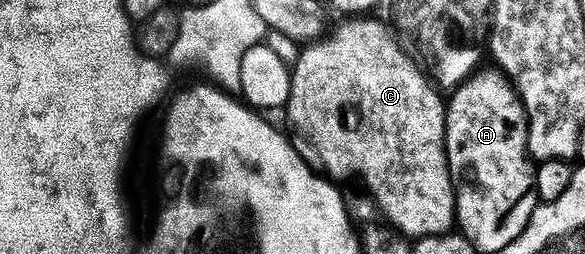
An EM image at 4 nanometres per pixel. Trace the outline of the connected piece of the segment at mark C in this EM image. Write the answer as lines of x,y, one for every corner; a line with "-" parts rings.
351,18
343,24
335,33
324,35
322,38
308,43
299,53
291,68
291,85
289,86
289,98
285,105
285,113
291,119
291,124
311,143
313,151
319,155
319,160
323,163
322,171
326,173
332,181
347,180
350,176
360,176
363,179
362,187
366,189
375,207
385,217
386,223
392,228
403,233
408,238
418,238
420,236
441,236
450,233
456,227
455,223
455,188
451,185
451,175
447,165
447,151
443,145
443,135
445,134
445,100
440,89
432,84
424,76
423,71
411,61
410,55
399,49
399,44
394,40
392,33
378,19
372,18

